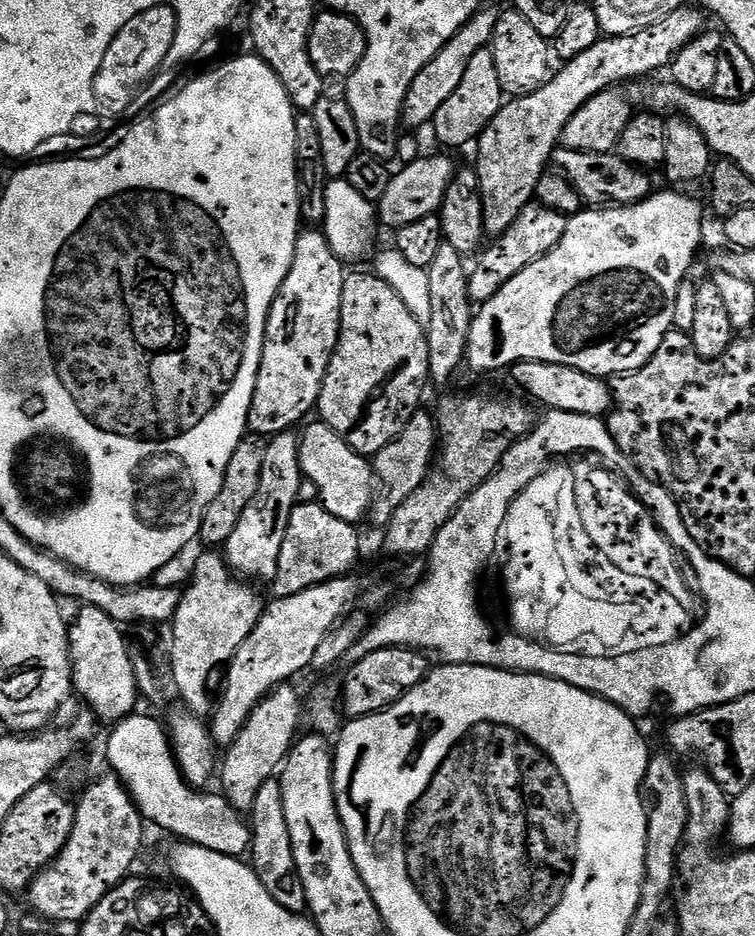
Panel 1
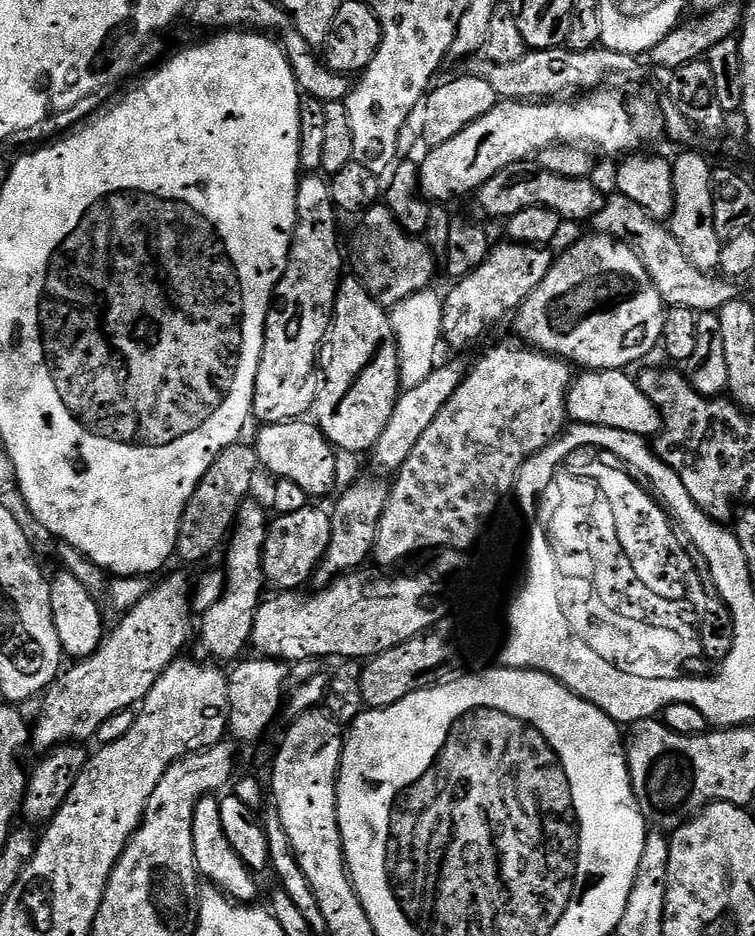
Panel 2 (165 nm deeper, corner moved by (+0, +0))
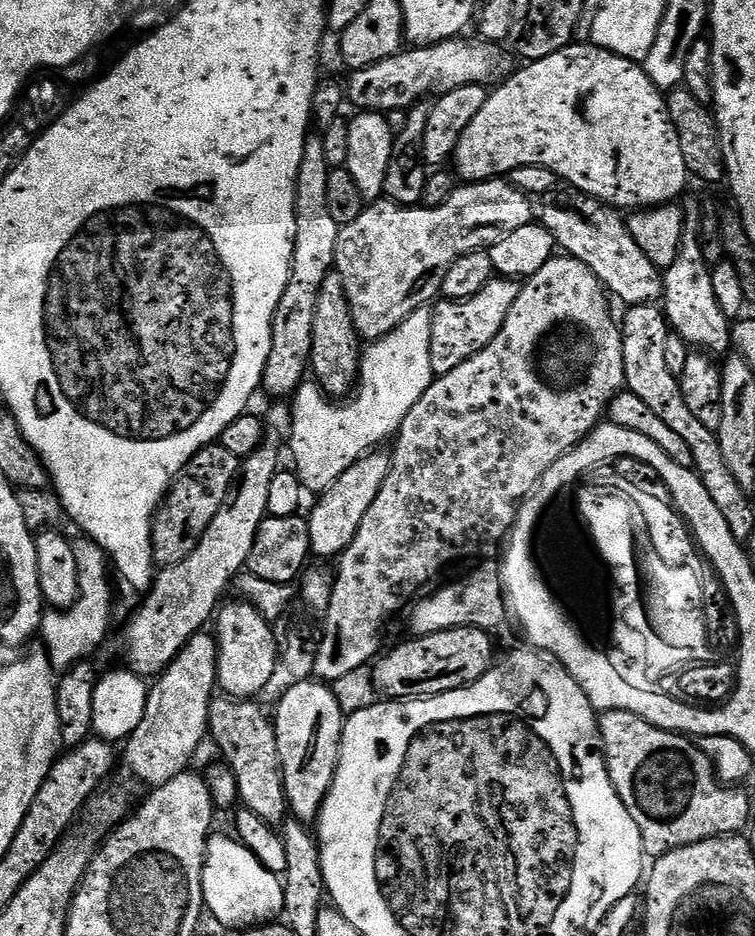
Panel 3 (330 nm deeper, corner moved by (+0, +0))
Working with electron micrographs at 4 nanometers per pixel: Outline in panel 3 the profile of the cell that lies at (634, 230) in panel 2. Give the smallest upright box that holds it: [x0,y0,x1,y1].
[538,182,663,306]

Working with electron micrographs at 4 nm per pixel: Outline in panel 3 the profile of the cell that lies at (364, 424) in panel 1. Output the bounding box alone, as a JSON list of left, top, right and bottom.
[310,270,362,398]

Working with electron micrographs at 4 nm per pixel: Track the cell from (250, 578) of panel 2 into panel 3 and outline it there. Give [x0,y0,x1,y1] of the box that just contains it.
[122,630,217,789]

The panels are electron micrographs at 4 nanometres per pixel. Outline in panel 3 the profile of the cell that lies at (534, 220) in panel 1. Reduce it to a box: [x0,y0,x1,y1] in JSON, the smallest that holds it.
[430,278,522,377]

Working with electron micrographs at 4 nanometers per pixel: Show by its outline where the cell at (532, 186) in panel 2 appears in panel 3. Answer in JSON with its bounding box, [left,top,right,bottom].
[334,178,533,341]

